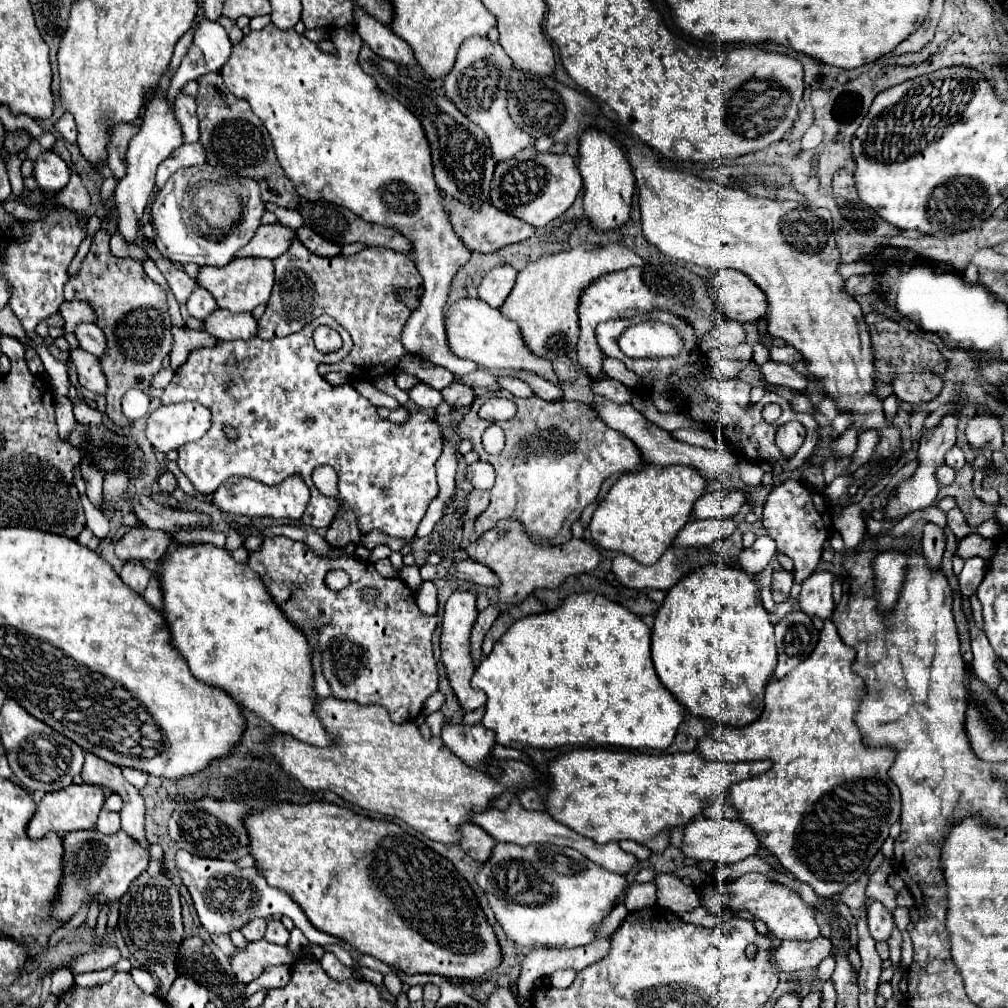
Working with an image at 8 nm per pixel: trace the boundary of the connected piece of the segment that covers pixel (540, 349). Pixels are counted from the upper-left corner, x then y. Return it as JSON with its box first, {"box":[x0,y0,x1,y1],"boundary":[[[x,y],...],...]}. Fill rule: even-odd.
{"box":[503,244,646,360],"boundary":[[[581,244],[569,252],[559,252],[551,256],[543,256],[531,262],[525,270],[517,274],[517,282],[503,302],[503,316],[515,324],[519,324],[521,338],[525,346],[537,358],[555,360],[577,346],[579,340],[579,322],[575,316],[575,304],[579,302],[579,292],[583,292],[585,284],[593,282],[595,278],[631,267],[644,267],[646,262],[629,248],[619,244],[607,244],[603,248]]]}

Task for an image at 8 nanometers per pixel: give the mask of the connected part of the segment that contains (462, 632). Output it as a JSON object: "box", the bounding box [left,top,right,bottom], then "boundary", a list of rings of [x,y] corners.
{"box":[439,592,485,712],"boundary":[[[455,592],[455,594],[451,594],[451,598],[445,604],[445,616],[443,616],[443,624],[441,624],[439,646],[441,646],[441,662],[445,666],[447,680],[453,688],[453,692],[457,696],[457,702],[463,708],[463,712],[473,712],[473,710],[477,710],[485,704],[483,692],[471,688],[471,676],[475,672],[475,666],[473,666],[471,652],[469,652],[469,636],[471,636],[471,628],[475,624],[475,618],[477,618],[475,594],[473,592]]]}

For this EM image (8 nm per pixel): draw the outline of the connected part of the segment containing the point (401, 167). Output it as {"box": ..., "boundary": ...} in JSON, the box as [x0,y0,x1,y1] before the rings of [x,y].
{"box":[221,24,479,374],"boundary":[[[267,24],[263,30],[253,30],[233,46],[231,58],[221,68],[223,82],[229,92],[247,100],[255,116],[263,120],[273,140],[277,160],[301,198],[311,202],[325,200],[349,208],[367,222],[391,226],[411,240],[415,246],[415,266],[423,276],[425,292],[421,296],[419,308],[407,320],[401,342],[407,352],[421,356],[437,366],[449,368],[453,374],[471,374],[479,370],[479,366],[447,352],[447,338],[443,328],[443,306],[447,302],[451,278],[471,258],[471,250],[465,248],[465,244],[455,236],[447,216],[443,216],[439,188],[433,180],[431,152],[421,122],[395,98],[391,110],[385,96],[375,88],[371,76],[359,68],[357,59],[363,41],[353,28],[332,28],[330,39],[335,46],[333,54],[323,52],[315,42],[297,34],[293,28],[279,30],[273,24]]]}

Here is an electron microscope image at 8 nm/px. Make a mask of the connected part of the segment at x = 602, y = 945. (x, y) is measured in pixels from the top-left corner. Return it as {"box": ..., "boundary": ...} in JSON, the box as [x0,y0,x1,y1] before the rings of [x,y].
{"box":[517,938,607,1004],"boundary":[[[607,938],[593,940],[587,946],[571,948],[571,950],[557,950],[557,948],[535,948],[531,950],[521,962],[521,976],[517,982],[517,1000],[519,1004],[527,1002],[527,994],[535,988],[535,980],[549,976],[561,968],[575,968],[577,972],[583,970],[587,964],[599,960],[599,956],[607,954]]]}

